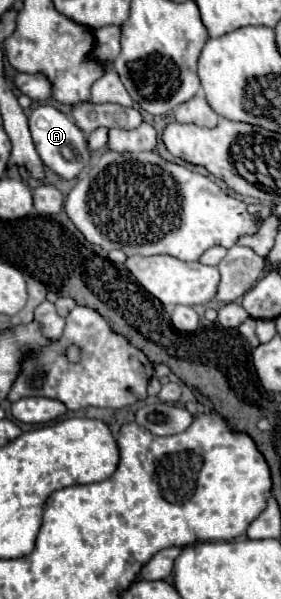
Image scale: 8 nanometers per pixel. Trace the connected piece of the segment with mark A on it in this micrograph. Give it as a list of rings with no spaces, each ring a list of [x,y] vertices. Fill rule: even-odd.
[[[37,105],[29,115],[29,131],[31,131],[33,143],[35,143],[35,149],[41,157],[41,161],[61,179],[65,179],[65,181],[75,179],[81,171],[85,171],[91,165],[91,153],[87,147],[85,133],[73,123],[73,119],[69,119],[57,107]]]

